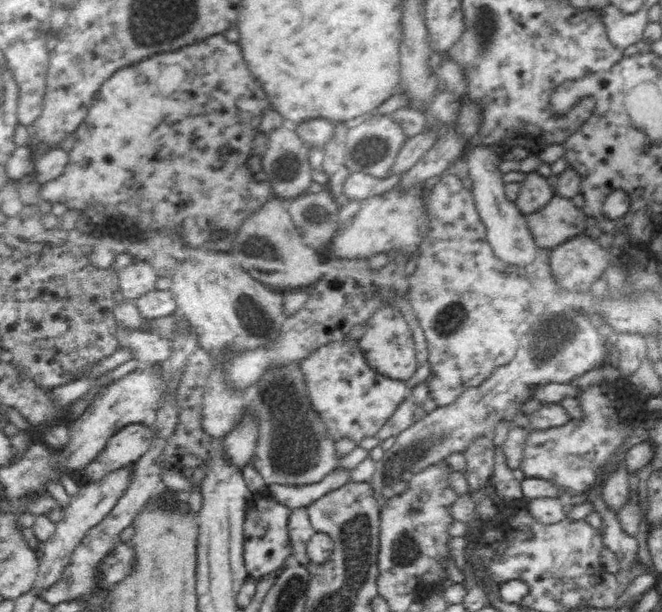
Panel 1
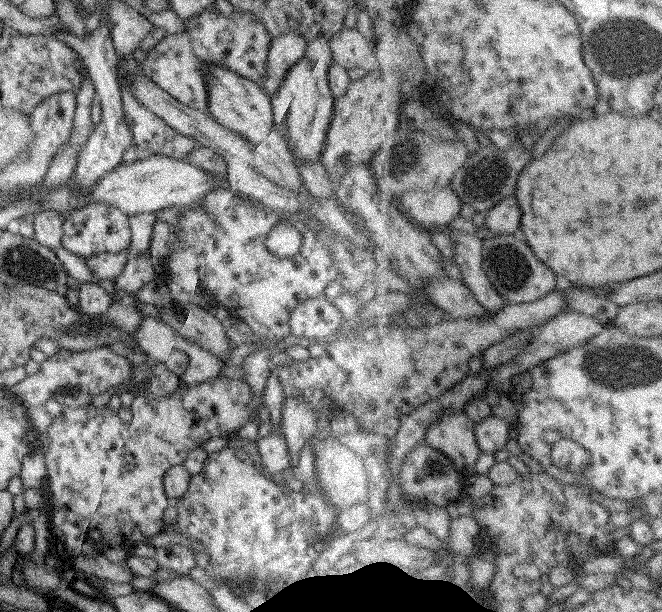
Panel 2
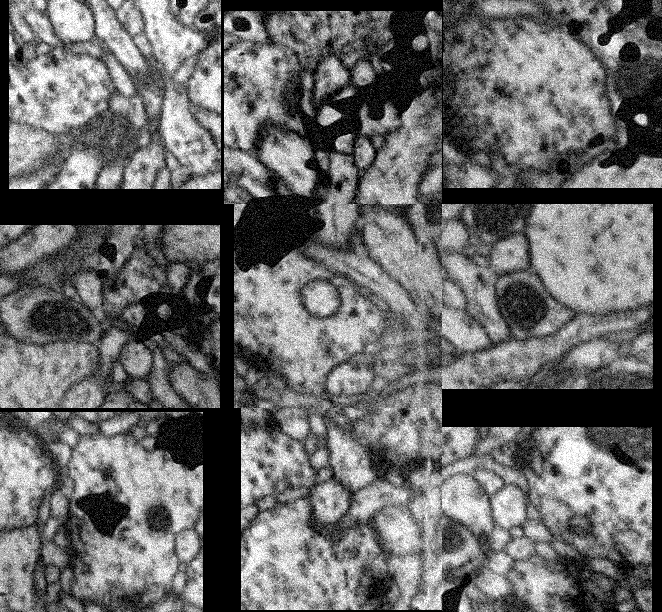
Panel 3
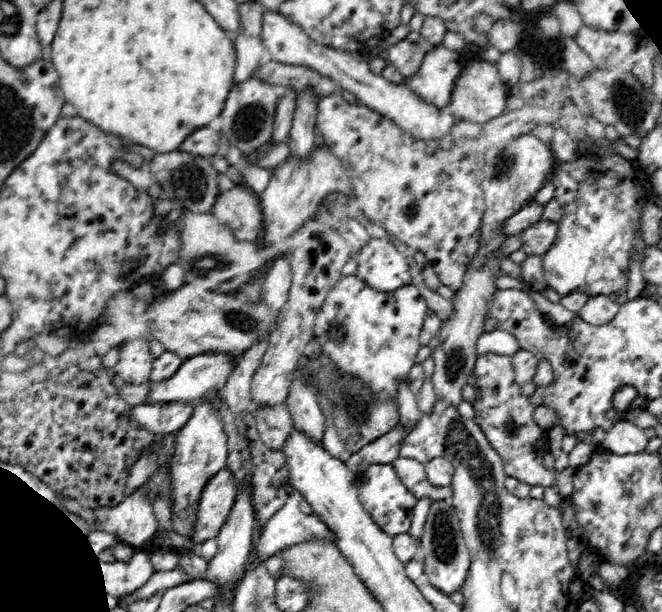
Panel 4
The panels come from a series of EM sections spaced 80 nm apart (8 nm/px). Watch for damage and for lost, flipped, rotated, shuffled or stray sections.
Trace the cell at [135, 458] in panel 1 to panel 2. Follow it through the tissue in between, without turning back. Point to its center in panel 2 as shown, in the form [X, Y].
[238, 42]

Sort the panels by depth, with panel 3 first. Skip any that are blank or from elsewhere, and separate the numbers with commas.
3, 2, 4, 1

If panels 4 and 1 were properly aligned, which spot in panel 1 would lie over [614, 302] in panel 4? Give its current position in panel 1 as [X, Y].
[563, 508]

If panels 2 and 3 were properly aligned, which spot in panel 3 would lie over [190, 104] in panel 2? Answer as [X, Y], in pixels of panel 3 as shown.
[230, 145]

